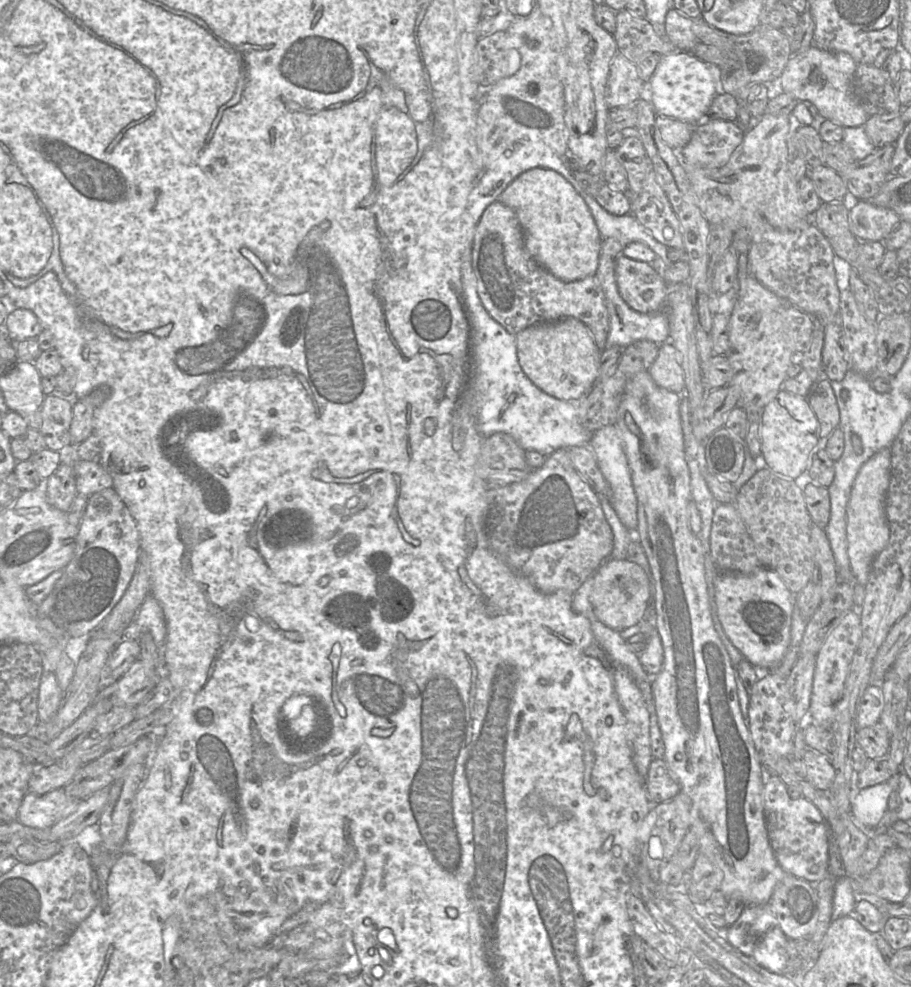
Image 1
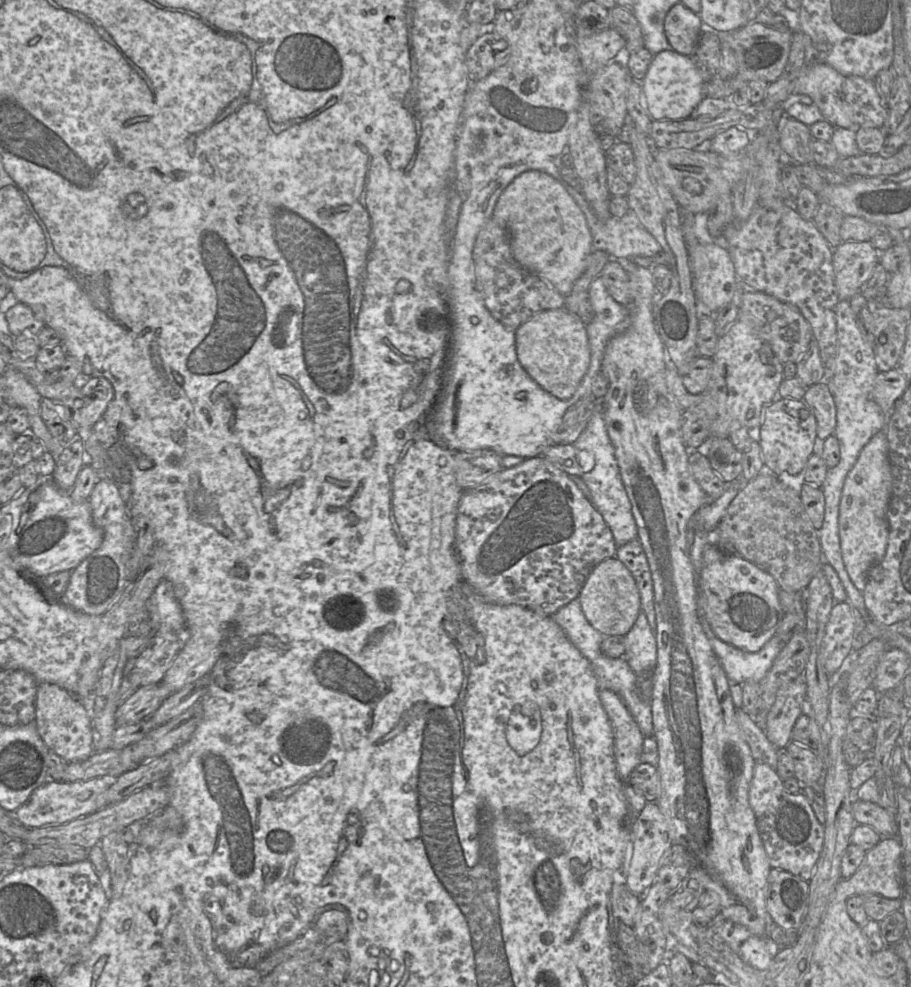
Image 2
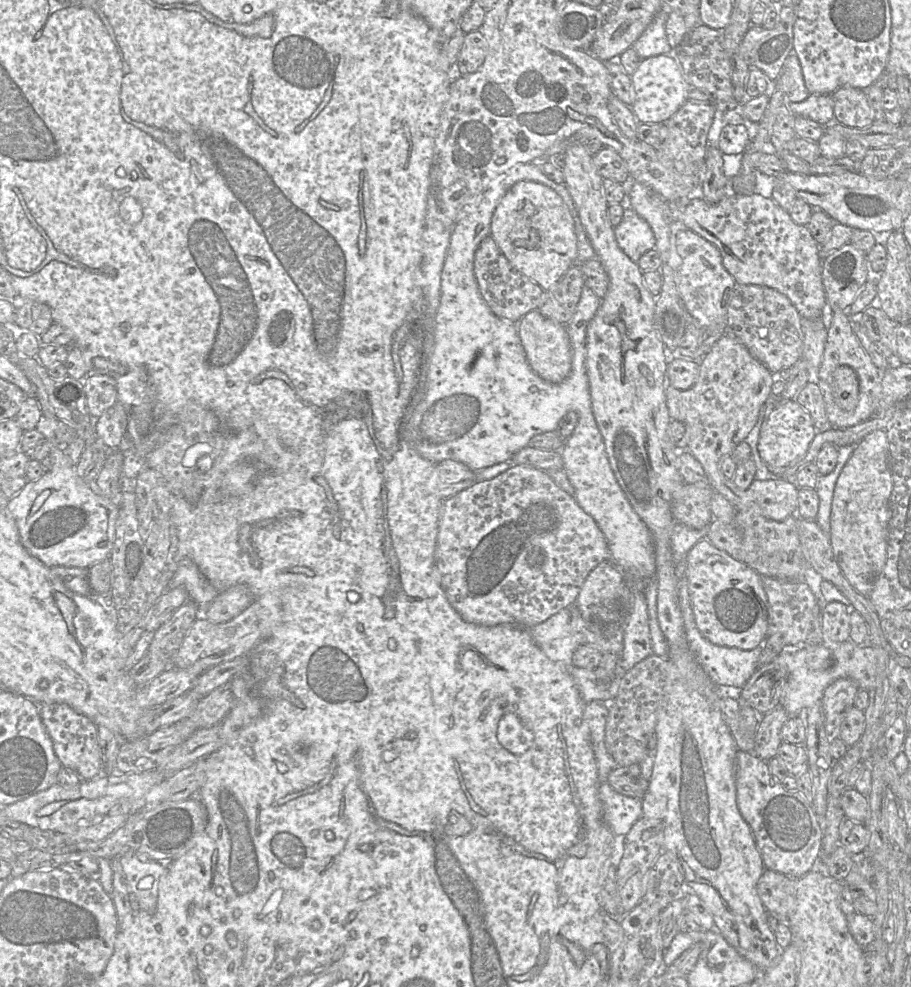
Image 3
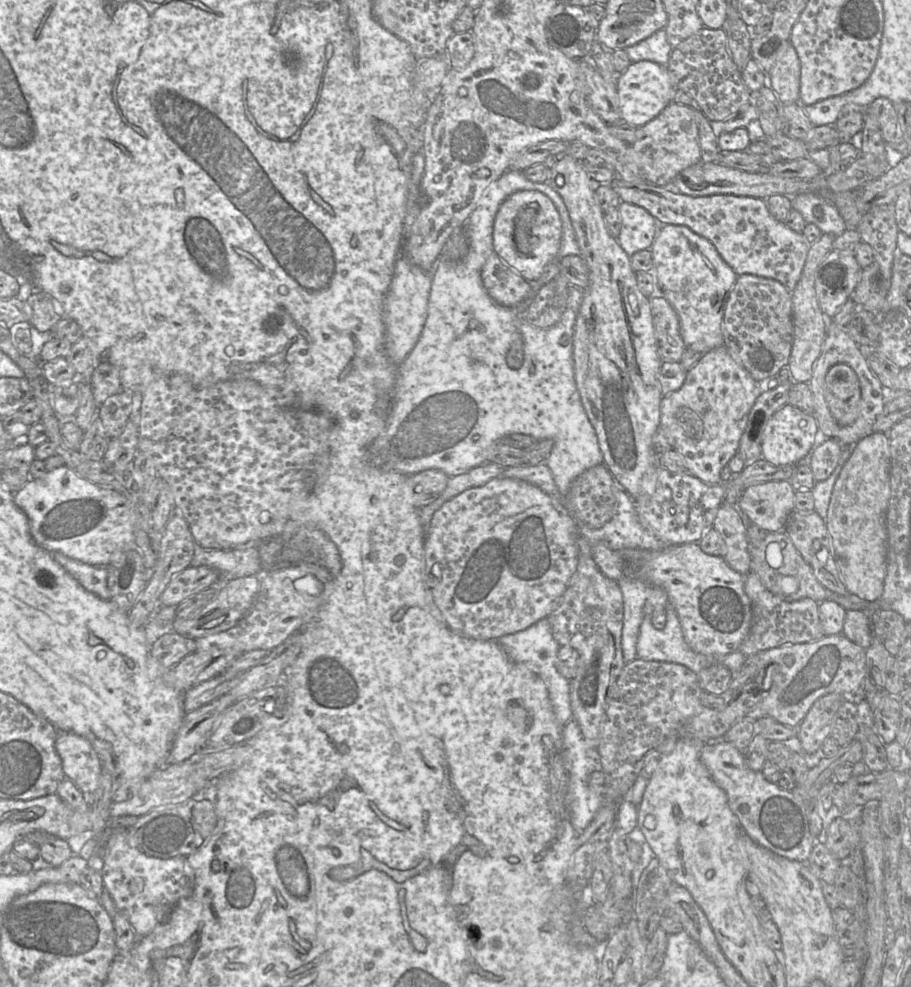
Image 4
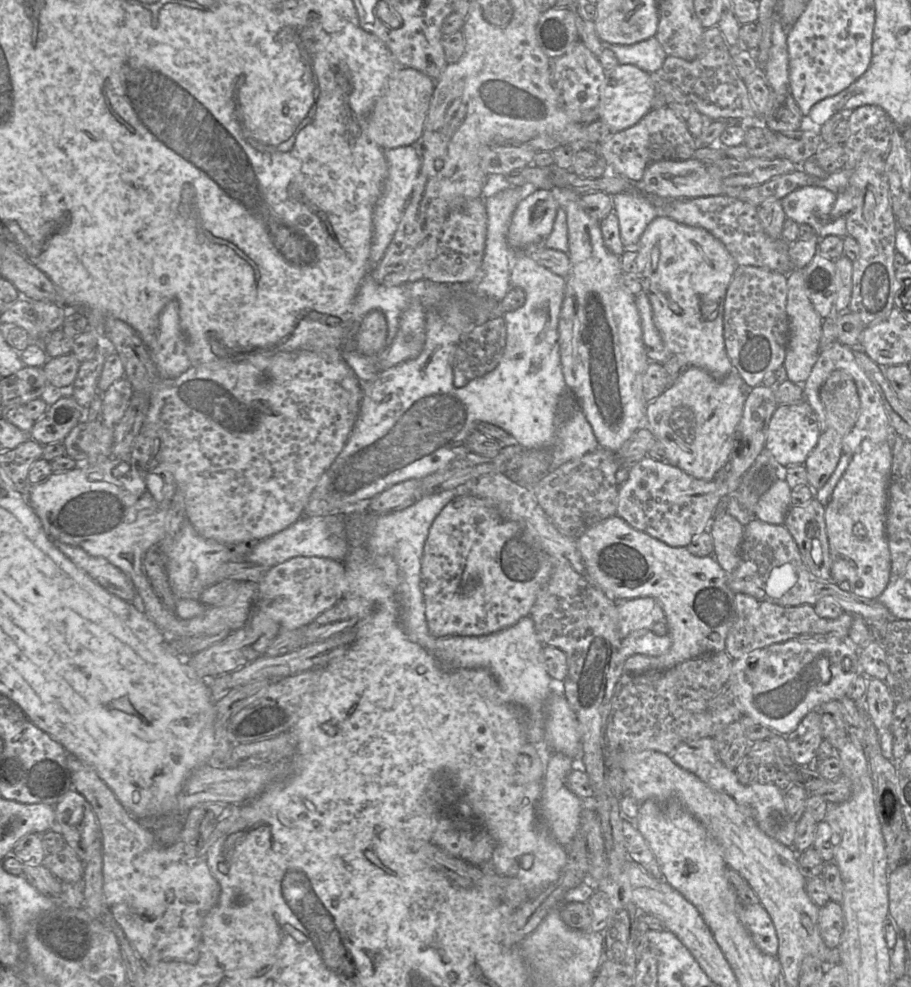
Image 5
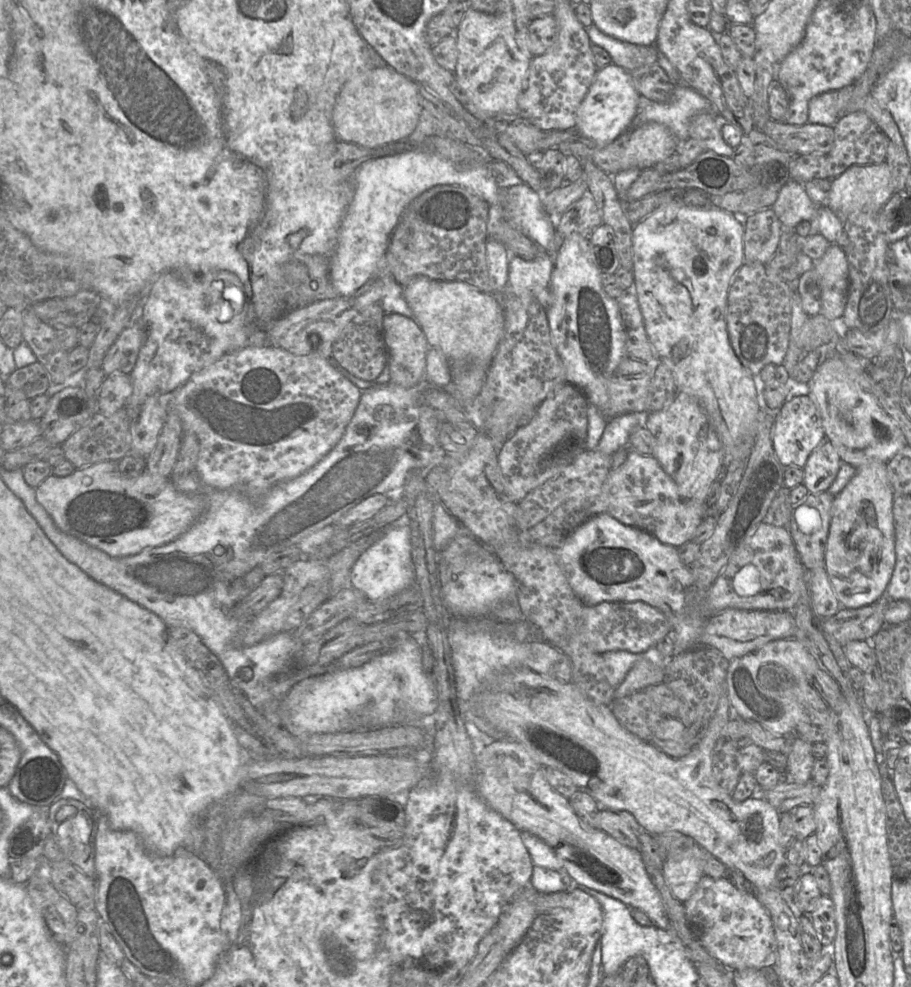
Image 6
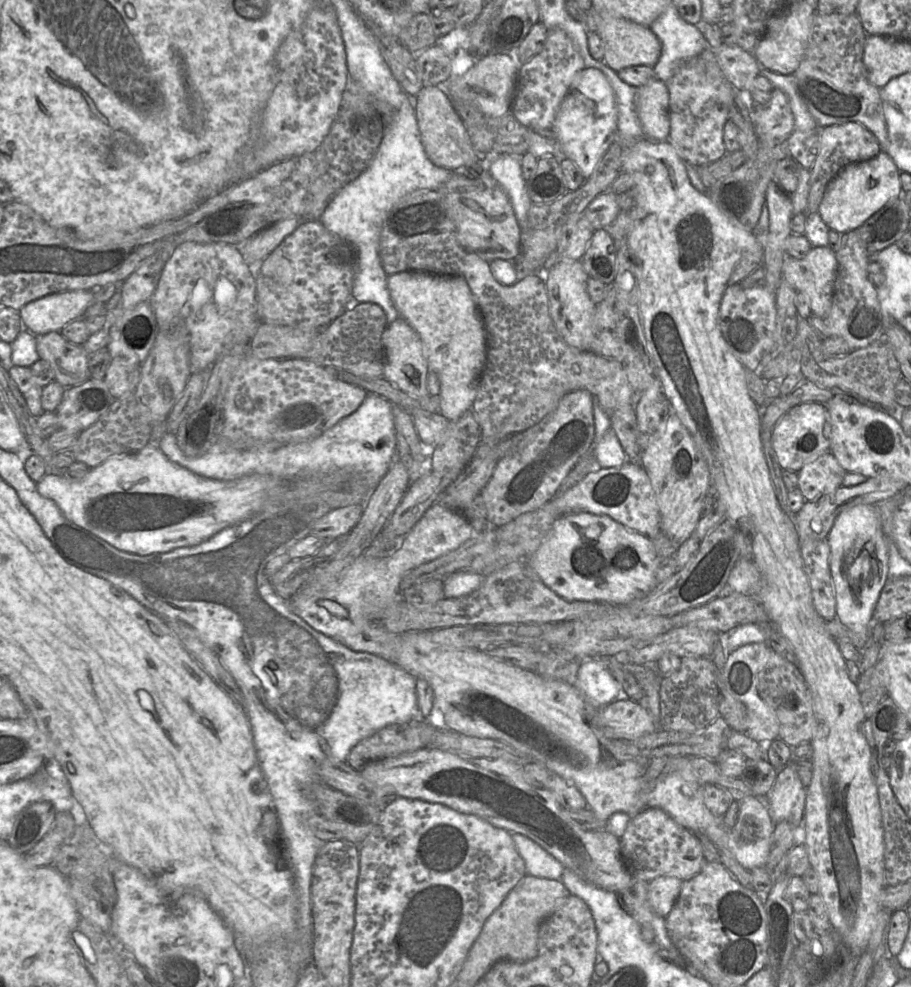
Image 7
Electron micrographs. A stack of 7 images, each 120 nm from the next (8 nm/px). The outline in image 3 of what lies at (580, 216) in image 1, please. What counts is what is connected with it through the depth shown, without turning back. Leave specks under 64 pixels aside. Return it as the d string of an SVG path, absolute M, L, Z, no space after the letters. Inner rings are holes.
M519 181L507 191L493 213L490 235L510 264L544 290L551 289L576 263L573 217L562 198L538 182Z

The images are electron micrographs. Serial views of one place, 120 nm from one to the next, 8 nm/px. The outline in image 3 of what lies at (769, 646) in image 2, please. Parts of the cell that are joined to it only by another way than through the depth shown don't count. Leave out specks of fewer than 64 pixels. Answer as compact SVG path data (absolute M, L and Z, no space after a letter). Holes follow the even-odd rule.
M686 559L676 563L675 574L678 579L677 594L682 613L684 630L689 649L698 663L719 689L722 686L742 688L758 668L758 660L763 649L763 644L752 650L715 645L707 640L698 630L689 596L688 581L686 577Z

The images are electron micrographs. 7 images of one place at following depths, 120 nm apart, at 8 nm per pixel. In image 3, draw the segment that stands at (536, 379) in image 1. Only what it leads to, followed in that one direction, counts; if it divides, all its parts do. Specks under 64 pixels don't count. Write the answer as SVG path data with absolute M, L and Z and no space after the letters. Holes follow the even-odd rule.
M538 310L524 315L518 324L518 334L531 369L543 380L560 383L570 374L573 349L566 326L543 316Z

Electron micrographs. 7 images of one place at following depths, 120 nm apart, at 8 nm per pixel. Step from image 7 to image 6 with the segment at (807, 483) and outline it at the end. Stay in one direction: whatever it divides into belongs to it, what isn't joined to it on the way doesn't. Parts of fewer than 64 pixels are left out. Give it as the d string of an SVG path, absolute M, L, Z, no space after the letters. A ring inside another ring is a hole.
M824 439L803 467L803 482L809 494L826 492L835 480L842 461L830 441Z

